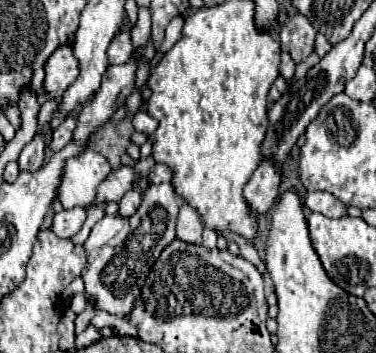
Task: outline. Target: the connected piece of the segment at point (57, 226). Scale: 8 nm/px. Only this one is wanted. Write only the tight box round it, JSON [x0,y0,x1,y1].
[51,206,87,238]

